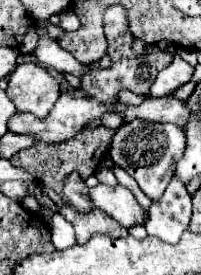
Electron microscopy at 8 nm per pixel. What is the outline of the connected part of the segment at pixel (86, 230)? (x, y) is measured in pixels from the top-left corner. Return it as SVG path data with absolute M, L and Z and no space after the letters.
M62 206L60 214L74 226L78 244L86 244L92 234L104 234L110 238L124 236L124 228L114 218L108 218L108 214L100 214L100 210L92 210L92 214L76 214L70 206Z

